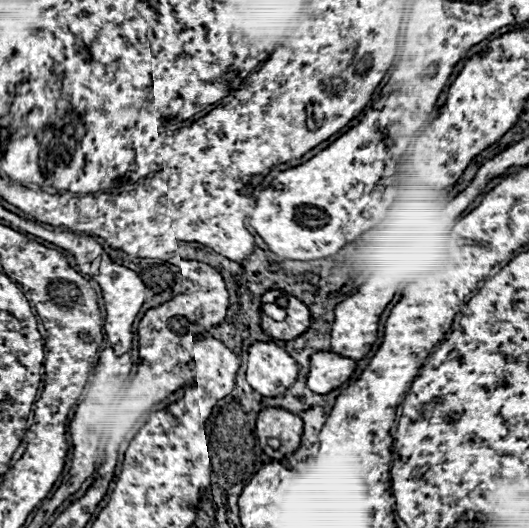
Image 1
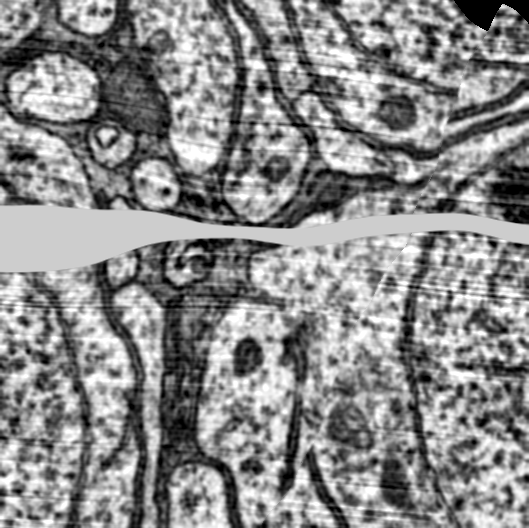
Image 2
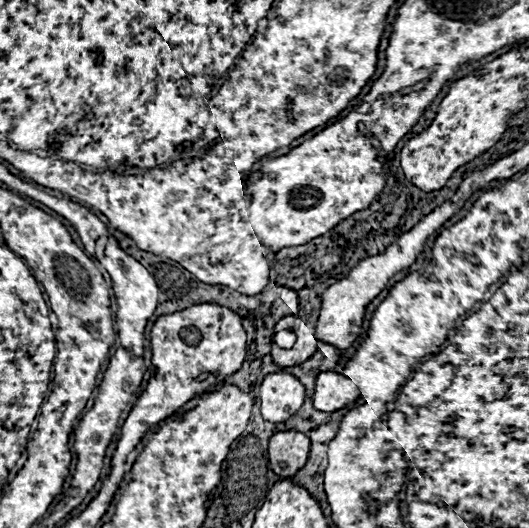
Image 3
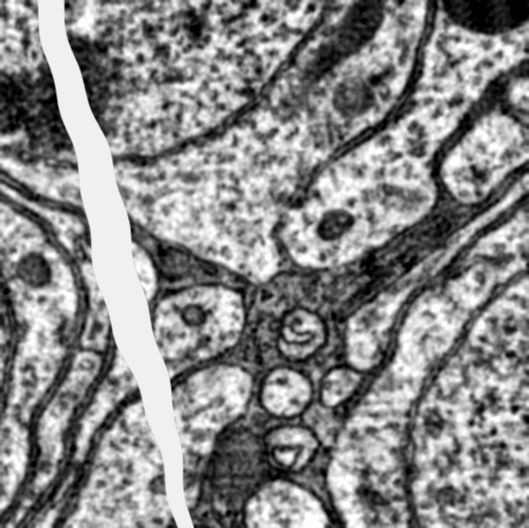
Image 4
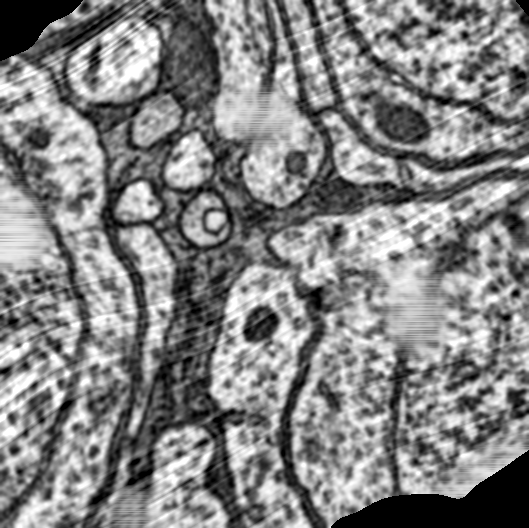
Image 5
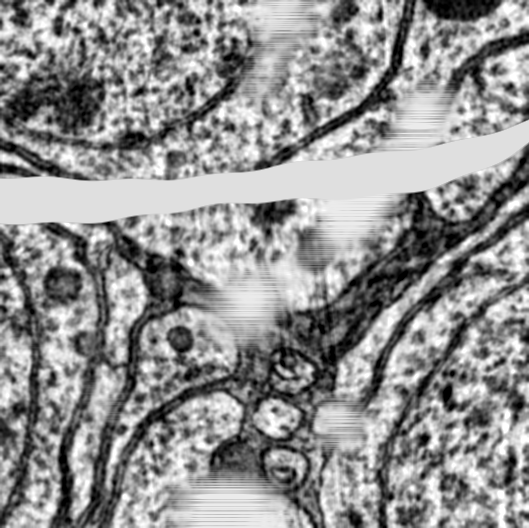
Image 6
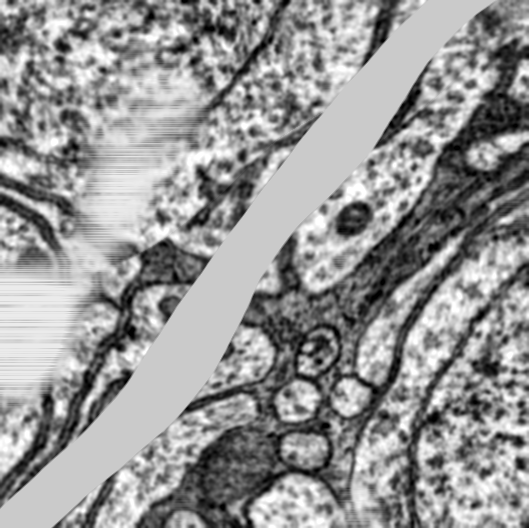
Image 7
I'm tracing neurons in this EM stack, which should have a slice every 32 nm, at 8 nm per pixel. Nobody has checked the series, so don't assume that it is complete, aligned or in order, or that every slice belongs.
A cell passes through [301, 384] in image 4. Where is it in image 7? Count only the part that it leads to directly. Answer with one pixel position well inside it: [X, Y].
[298, 400]

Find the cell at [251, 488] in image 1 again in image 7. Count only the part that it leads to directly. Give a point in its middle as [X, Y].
[303, 523]

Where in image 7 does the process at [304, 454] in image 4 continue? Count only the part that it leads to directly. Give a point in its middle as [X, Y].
[306, 451]

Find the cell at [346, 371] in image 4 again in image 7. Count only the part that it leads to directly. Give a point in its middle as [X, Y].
[350, 398]

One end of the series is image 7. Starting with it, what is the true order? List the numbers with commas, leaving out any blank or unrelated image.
7, 5, 3, 1, 6, 2, 4

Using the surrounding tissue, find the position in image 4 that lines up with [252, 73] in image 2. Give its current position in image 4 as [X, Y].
[112, 398]

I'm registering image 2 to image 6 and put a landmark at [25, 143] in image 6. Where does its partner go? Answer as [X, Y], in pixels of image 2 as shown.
[528, 124]

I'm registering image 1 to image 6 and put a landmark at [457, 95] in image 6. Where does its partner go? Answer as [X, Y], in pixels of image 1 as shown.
[460, 83]

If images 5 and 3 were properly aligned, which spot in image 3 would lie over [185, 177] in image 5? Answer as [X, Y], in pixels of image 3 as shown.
[286, 387]

